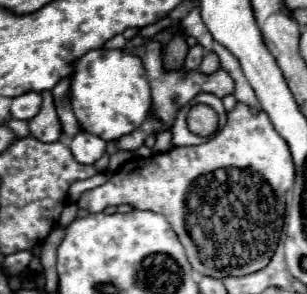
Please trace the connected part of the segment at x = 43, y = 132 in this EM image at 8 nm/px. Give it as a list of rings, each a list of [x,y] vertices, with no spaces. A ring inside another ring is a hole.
[[[45,90],[41,96],[43,96],[43,106],[41,106],[39,114],[27,122],[29,132],[33,138],[37,138],[41,142],[55,142],[61,136],[61,124],[59,124],[57,112],[55,112],[55,104],[53,104],[49,90]]]

